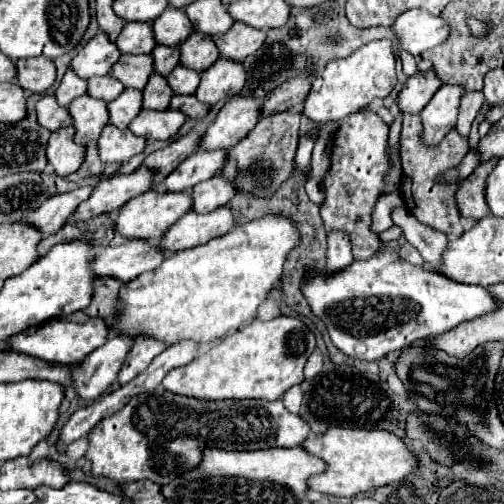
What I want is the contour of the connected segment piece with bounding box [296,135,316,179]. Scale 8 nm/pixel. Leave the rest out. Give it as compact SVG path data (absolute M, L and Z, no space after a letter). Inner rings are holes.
M300 135L300 143L298 143L298 153L296 153L296 169L302 173L306 173L304 177L308 179L310 175L310 155L312 155L312 147L314 147L316 139L308 139L306 135Z

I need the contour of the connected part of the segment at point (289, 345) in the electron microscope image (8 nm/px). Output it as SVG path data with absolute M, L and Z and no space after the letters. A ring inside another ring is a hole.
M276 317L270 321L252 321L234 335L214 345L206 355L184 367L172 369L162 387L176 395L220 401L220 399L282 399L286 389L302 383L304 363L314 351L314 333L294 317Z

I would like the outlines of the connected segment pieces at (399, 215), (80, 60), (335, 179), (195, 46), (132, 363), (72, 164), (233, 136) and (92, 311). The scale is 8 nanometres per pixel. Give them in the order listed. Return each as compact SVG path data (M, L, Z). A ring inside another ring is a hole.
M396 207L390 215L394 225L402 227L406 241L420 251L420 255L432 269L436 269L436 263L440 263L440 253L444 253L444 247L448 245L448 237L420 223L406 207Z
M100 31L96 37L92 37L82 49L80 53L72 59L72 69L82 77L82 79L90 79L94 75L108 75L112 65L120 59L120 49L116 47L116 43L112 43L108 39L108 35L104 35L104 31Z
M364 109L348 119L340 121L330 151L330 169L324 175L324 203L320 205L320 215L326 231L344 229L352 241L352 253L356 261L370 259L380 249L380 239L370 231L372 207L382 193L384 173L388 171L388 125L372 111Z
M192 33L182 45L180 45L180 63L184 63L184 67L192 67L194 71L204 71L208 69L218 57L218 49L214 45L214 39L210 35L204 33Z
M136 339L136 343L132 343L130 351L128 351L128 357L118 373L118 383L124 385L128 381L132 381L138 373L142 373L150 361L160 355L166 347L160 347L160 343L144 343L144 339Z
M64 127L60 131L54 131L48 141L46 149L48 163L62 177L78 171L86 157L86 147L74 141L74 133L76 133L74 127Z
M232 97L202 135L198 147L206 151L232 149L260 119L260 105L254 97Z
M112 277L96 279L92 301L84 309L84 313L90 317L102 317L102 319L112 315L112 311L116 311L116 295L118 295L120 285L122 283L118 279L112 279Z

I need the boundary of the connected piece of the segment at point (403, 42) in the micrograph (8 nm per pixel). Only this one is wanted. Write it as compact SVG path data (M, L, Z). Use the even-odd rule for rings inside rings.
M410 9L394 21L392 31L400 41L400 47L410 55L418 57L426 49L442 43L448 37L450 29L444 19L430 15L424 9Z

